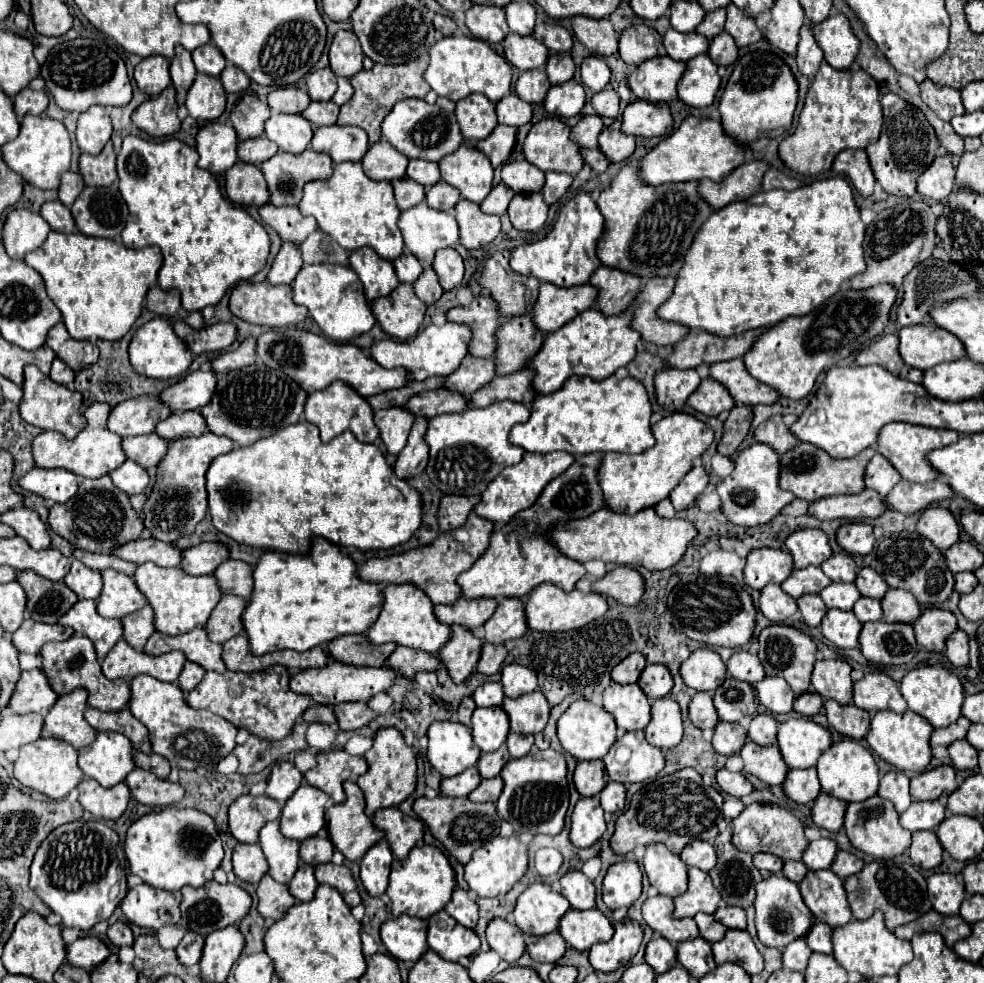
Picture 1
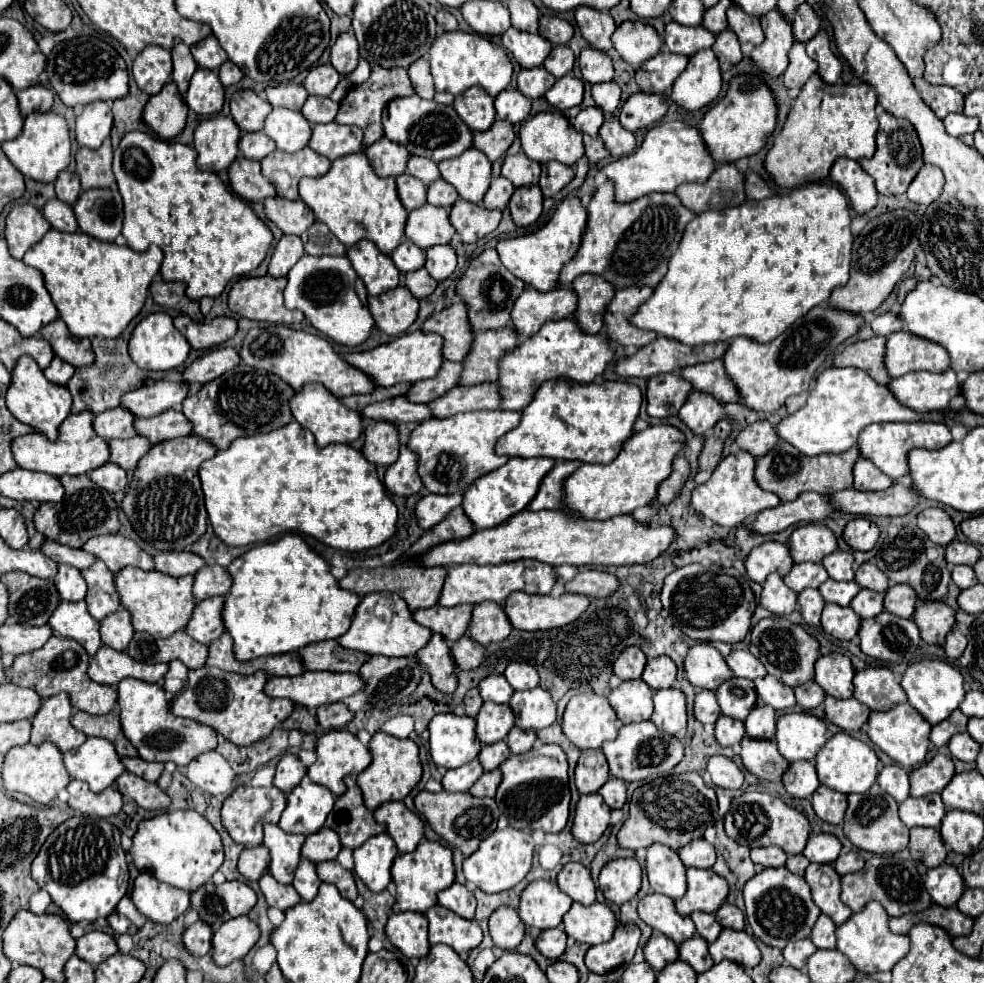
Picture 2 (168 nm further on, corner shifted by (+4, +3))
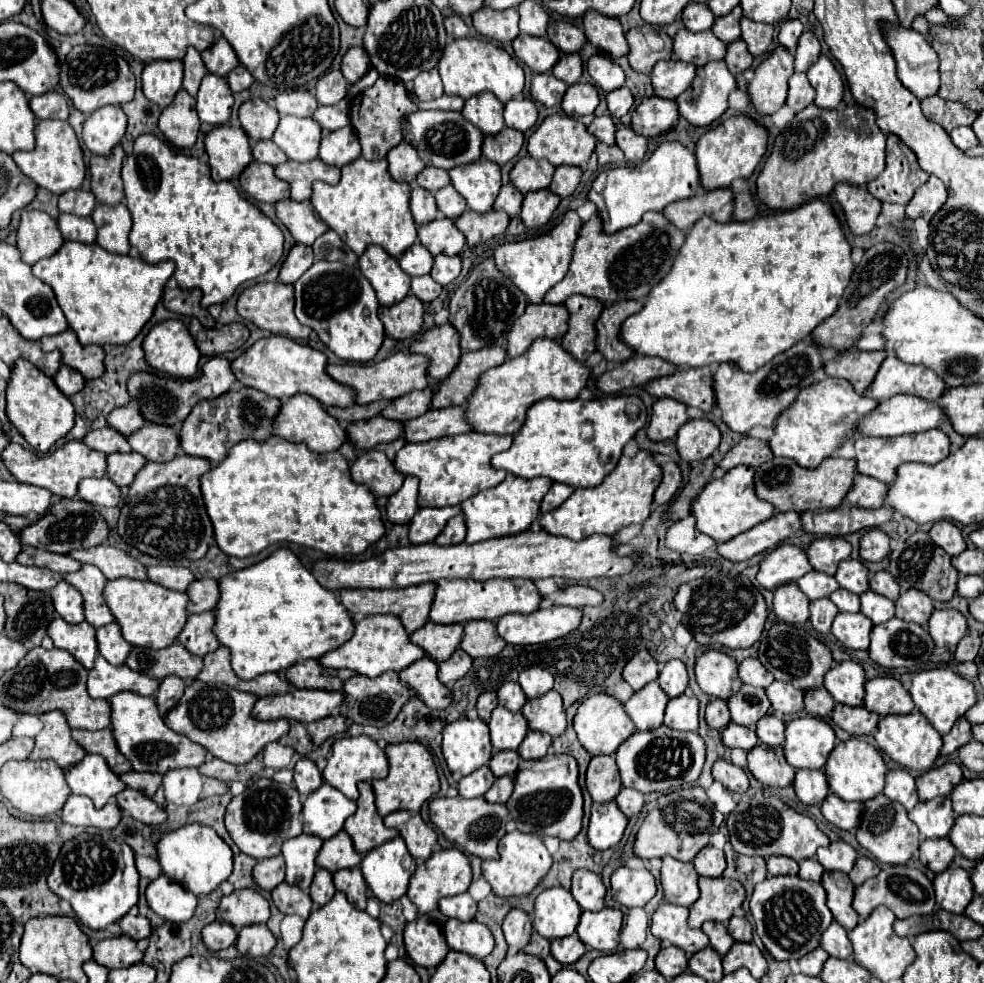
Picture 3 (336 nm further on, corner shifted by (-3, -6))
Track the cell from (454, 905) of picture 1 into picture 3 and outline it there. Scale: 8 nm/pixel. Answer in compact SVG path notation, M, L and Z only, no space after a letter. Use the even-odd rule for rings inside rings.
M457 894L457 896L449 896L443 898L439 902L439 910L443 916L447 918L457 918L457 920L473 920L475 912L477 912L477 902L471 898L471 894Z

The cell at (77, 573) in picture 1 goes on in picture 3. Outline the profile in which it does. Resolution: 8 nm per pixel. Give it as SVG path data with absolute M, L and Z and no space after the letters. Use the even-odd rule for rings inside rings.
M57 582L57 586L49 592L55 612L69 624L79 624L83 622L83 598L81 594L73 588L67 586L67 582Z

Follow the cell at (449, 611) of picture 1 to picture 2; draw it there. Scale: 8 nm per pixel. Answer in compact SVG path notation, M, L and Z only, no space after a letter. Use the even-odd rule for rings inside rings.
M434 605L428 609L414 611L412 617L420 625L432 629L434 633L442 633L448 643L454 643L466 633L468 621L472 619L472 615L470 615L472 609L474 609L474 605L456 605L456 607Z

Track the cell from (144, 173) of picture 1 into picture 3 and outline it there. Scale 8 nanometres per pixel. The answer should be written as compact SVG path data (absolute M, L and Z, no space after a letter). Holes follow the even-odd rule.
M153 134L139 136L135 140L133 154L127 156L123 164L121 176L127 190L127 206L133 216L133 228L129 236L131 246L137 248L141 258L149 264L157 264L159 260L173 260L177 264L173 278L181 288L201 288L203 308L229 300L239 284L263 276L281 260L281 228L255 204L251 204L247 198L241 198L231 182L213 182L207 164L199 162L197 158L173 152L165 140Z

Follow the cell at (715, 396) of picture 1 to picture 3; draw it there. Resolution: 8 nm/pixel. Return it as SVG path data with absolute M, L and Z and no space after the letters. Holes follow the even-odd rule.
M689 420L677 432L677 452L685 462L703 462L719 446L721 434L709 420Z

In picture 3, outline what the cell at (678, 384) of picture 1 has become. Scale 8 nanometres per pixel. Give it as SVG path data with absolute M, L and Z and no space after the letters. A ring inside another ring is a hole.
M659 398L653 404L653 414L647 426L647 436L653 442L659 440L671 440L675 438L677 430L687 422L687 406L671 400L671 398Z

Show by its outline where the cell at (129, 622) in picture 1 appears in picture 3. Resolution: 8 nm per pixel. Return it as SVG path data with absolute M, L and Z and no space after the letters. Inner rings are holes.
M111 622L111 624L105 624L105 626L97 628L97 630L95 630L95 636L99 638L97 650L99 650L99 654L101 654L107 662L111 662L111 664L115 664L115 666L119 666L119 664L125 662L127 654L131 652L131 646L123 640L117 622Z

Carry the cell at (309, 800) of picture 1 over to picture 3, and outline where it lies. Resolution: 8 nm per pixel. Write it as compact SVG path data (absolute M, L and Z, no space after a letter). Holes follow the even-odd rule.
M323 782L303 802L303 832L329 840L343 828L343 822L355 814L355 810L357 804L353 800Z

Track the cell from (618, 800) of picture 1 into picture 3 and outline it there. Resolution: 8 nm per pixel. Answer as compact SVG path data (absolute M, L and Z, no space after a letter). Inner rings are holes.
M621 788L621 792L617 794L615 802L619 804L621 812L623 812L627 818L631 818L631 816L637 816L637 814L641 812L641 808L643 808L643 804L645 804L643 798L645 798L645 796L643 796L639 790Z

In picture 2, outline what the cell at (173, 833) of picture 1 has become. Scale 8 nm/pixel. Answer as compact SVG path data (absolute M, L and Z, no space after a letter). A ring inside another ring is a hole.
M168 811L160 813L152 819L144 819L138 825L138 831L132 839L132 863L138 871L152 873L158 881L166 885L180 887L186 891L196 891L204 883L212 879L212 875L220 869L224 851L218 831L208 825L208 821L196 811ZM196 883L196 885L182 885Z

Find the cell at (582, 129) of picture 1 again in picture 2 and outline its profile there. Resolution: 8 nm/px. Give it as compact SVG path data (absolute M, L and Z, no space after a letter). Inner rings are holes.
M588 107L588 109L582 109L576 119L574 119L574 129L580 131L580 133L586 133L590 137L598 137L598 129L602 125L604 117L602 117L602 111L598 107Z

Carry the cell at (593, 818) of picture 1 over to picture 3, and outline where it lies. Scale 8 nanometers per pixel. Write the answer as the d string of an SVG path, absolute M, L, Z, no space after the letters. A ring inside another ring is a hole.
M615 800L605 804L593 802L589 832L587 832L589 844L595 850L607 850L623 838L625 826L627 826L627 816L619 810Z

